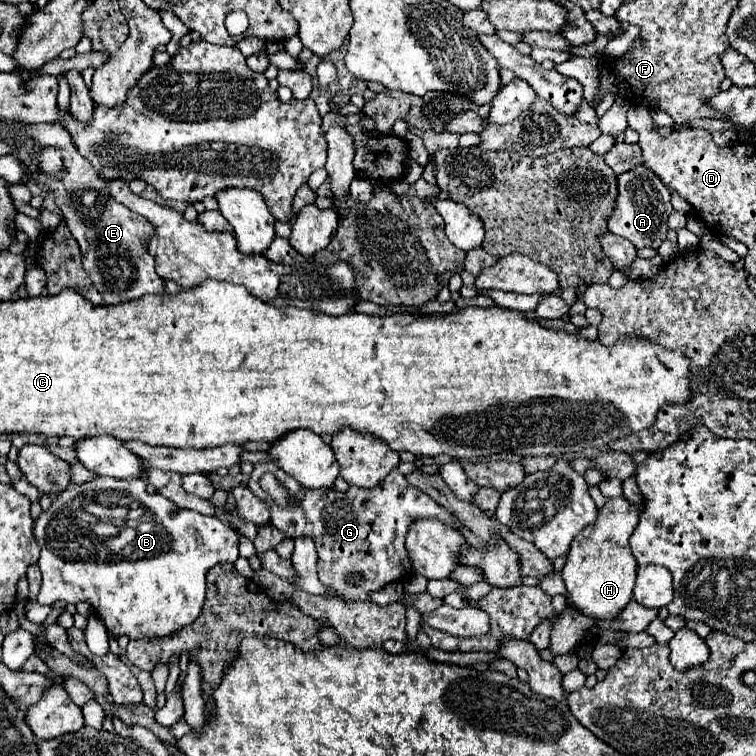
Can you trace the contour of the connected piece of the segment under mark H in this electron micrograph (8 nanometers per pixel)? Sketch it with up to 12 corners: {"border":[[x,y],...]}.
{"border":[[606,498],[560,574],[590,618],[632,600],[638,508]]}

